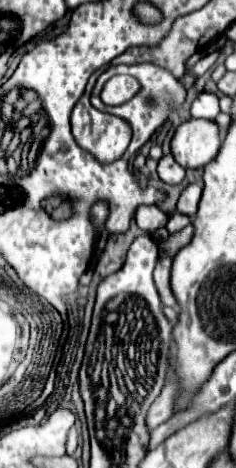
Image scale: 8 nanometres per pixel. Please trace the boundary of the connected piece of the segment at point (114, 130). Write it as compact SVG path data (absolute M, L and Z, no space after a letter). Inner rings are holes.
M92 105L84 107L80 113L78 107L74 107L70 123L76 143L100 163L120 159L132 139L132 127L126 119L102 113Z

